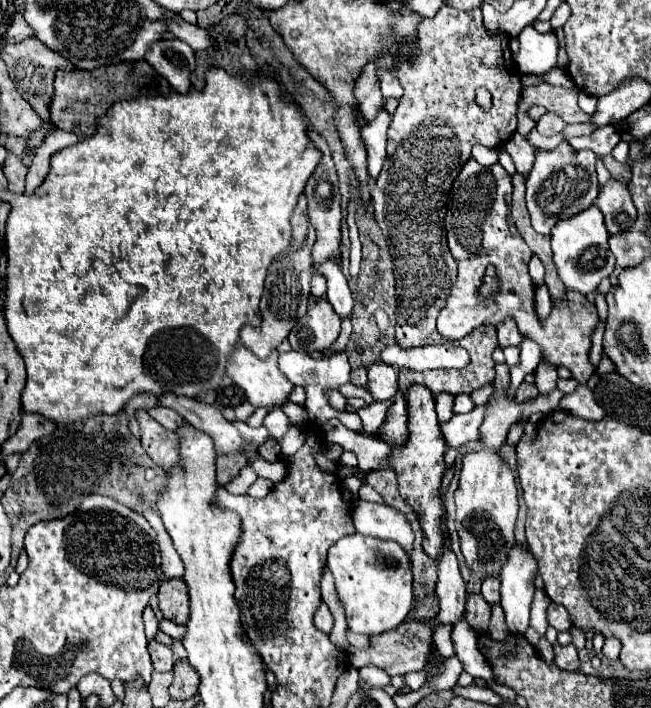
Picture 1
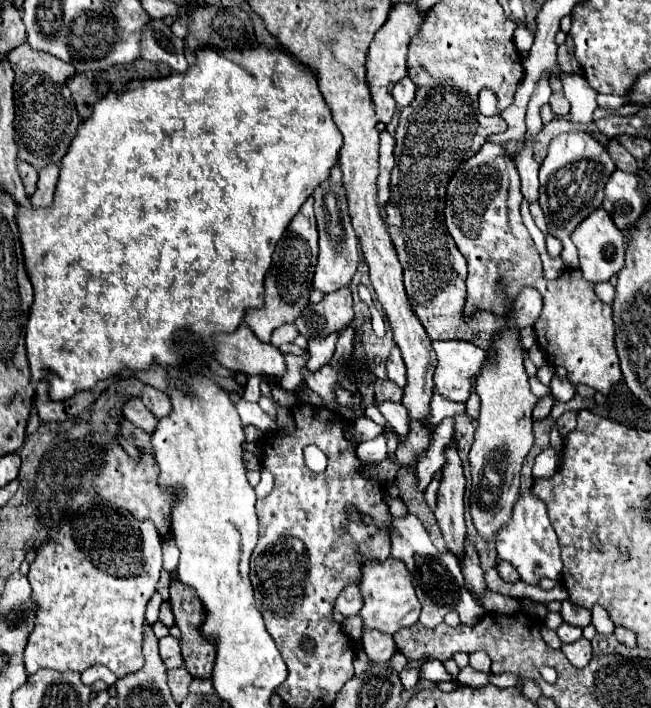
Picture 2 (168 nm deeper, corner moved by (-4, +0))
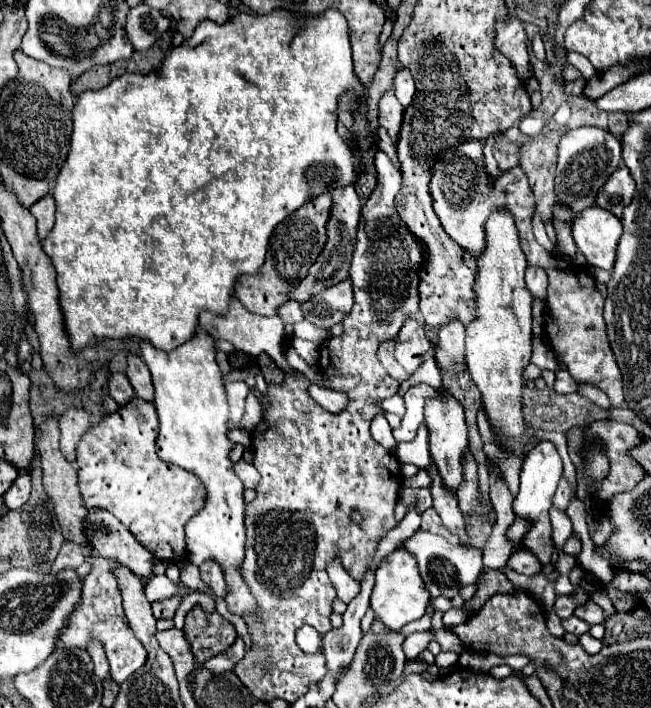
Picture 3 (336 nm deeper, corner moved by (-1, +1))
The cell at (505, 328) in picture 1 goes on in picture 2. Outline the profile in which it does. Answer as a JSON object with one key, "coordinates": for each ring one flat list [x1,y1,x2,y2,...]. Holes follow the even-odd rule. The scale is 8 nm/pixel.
{"coordinates":[[524,287,516,301,514,301,514,313,508,317,508,323,514,323,516,327,534,325,534,321,540,317,542,311,542,295,534,287]]}

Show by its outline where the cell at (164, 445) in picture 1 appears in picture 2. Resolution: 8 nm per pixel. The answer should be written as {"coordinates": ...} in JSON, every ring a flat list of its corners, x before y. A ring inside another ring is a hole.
{"coordinates":[[140,397,128,399,124,403,124,407,122,407,122,413,124,413,124,417,128,421,132,421,136,427,144,429,146,433,152,433,154,427,156,427,156,423,158,423,158,419,144,407,144,403,142,403]]}

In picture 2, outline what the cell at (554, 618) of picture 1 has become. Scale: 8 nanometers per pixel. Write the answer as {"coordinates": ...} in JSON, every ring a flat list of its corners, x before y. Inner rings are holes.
{"coordinates":[[562,601,562,609,560,609,562,617,566,623,570,625,578,625,578,627,586,627,592,621,592,611,584,609,584,607,576,607,570,601]]}

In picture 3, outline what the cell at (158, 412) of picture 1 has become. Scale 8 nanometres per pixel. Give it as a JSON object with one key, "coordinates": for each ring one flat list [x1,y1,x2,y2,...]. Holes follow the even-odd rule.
{"coordinates":[[127,356,129,368,127,368,127,378,139,398,145,402,153,402,153,382,151,382,151,372,145,366,145,362,137,356]]}

